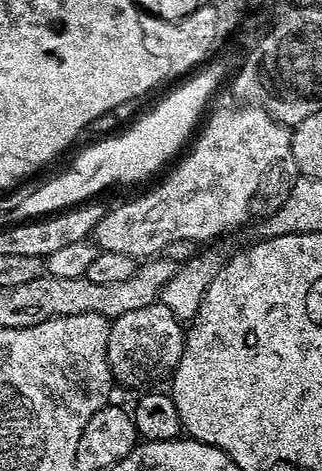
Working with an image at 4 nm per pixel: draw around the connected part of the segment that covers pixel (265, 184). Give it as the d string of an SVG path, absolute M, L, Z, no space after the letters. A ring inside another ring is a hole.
M251 103L236 110L220 109L206 121L204 130L203 125L199 130L200 138L198 133L191 142L192 150L190 145L175 162L176 170L161 185L105 212L94 234L101 250L151 259L178 239L212 241L227 229L236 229L247 221L259 222L280 210L298 180L292 129Z

